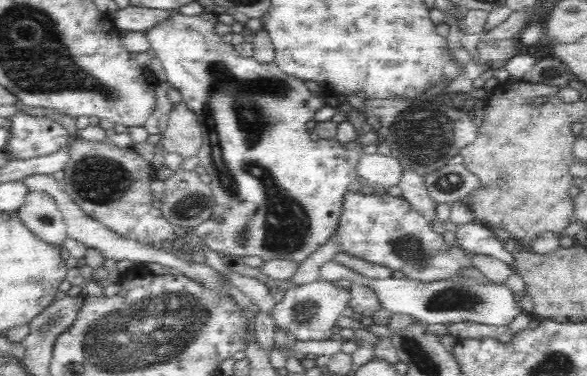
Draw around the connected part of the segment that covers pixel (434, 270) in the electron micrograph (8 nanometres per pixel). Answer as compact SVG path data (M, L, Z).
M346 191L335 234L339 252L391 271L400 270L412 280L432 282L462 277L458 275L460 270L473 266L470 254L458 246L448 247L442 234L434 231L429 221L412 209L406 199L388 192Z

